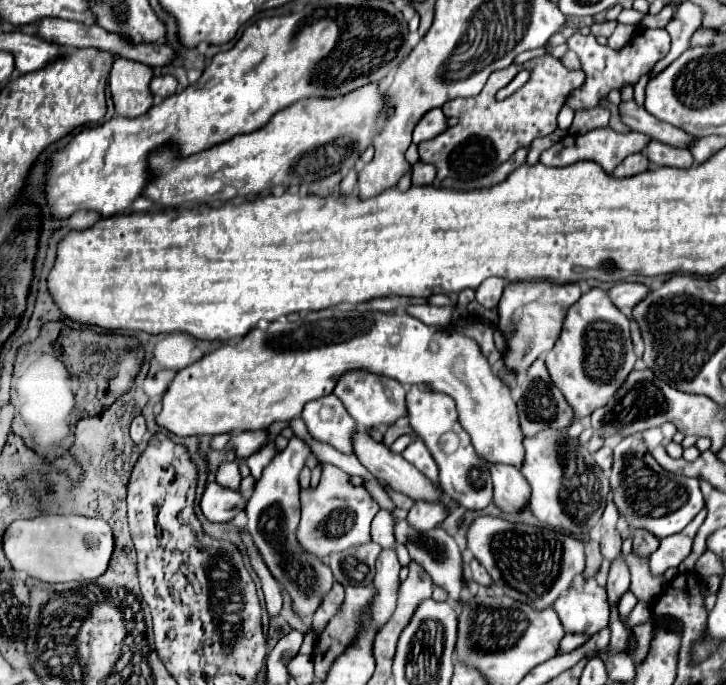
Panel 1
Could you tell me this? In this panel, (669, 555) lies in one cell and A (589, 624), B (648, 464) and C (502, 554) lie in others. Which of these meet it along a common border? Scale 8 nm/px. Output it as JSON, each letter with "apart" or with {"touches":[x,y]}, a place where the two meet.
{"A":"apart","B":{"touches":[684,527]},"C":"apart"}

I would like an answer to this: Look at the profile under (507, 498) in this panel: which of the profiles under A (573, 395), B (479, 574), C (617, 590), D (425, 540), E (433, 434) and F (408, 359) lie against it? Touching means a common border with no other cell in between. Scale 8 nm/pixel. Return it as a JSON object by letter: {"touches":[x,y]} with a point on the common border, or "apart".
{"A":"apart","B":"apart","C":"apart","D":"apart","E":{"touches":[492,480]},"F":{"touches":[504,463]}}

